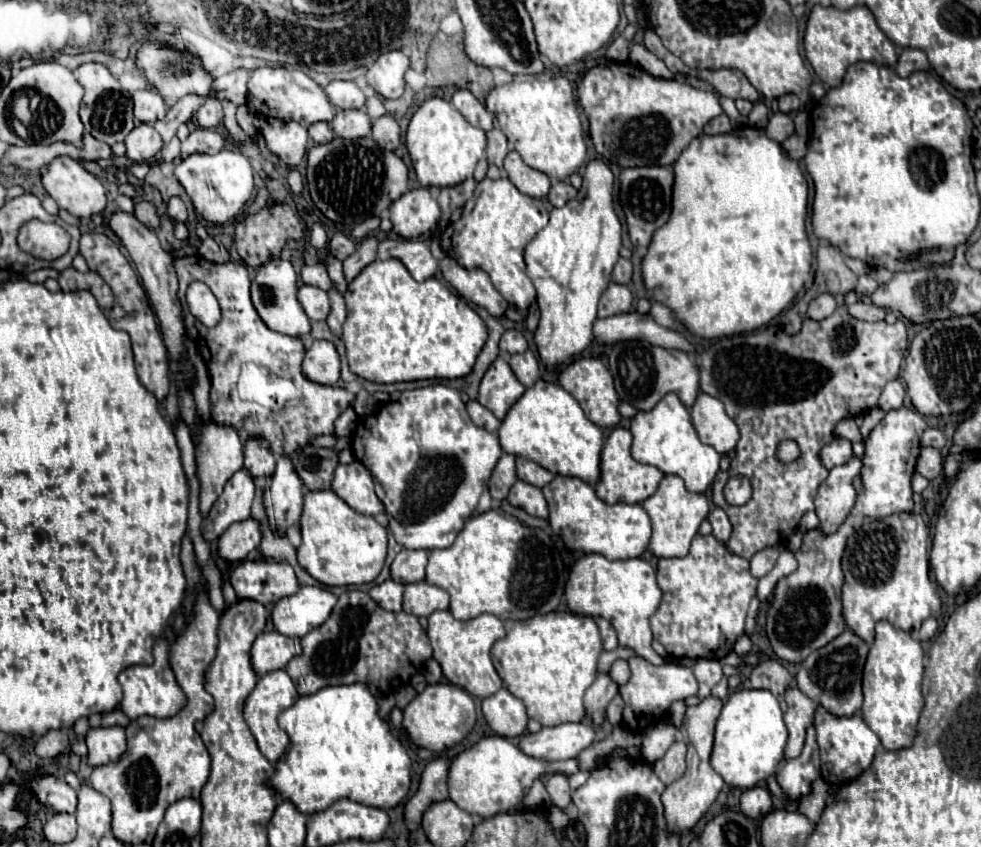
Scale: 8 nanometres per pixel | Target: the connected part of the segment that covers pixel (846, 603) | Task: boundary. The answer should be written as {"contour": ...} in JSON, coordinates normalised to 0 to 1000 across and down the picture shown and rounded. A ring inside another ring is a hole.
{"contour":[[[908,607],[898,614],[882,612],[880,621],[863,638],[859,652],[859,730],[863,741],[886,763],[890,760],[892,734],[896,732],[904,732],[923,746],[933,746],[943,730],[959,725],[955,689],[947,680],[945,619],[939,609],[931,607],[935,621],[925,626],[923,612],[925,607]]]}

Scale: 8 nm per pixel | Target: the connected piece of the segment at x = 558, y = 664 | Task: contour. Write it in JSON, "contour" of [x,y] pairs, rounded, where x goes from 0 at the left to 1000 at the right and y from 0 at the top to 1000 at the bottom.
{"contour":[[[560,723],[556,727],[543,727],[539,732],[517,732],[515,746],[515,753],[503,760],[501,779],[507,796],[515,805],[515,812],[535,831],[537,845],[547,850],[551,857],[592,852],[596,848],[594,819],[609,800],[609,779],[615,770],[607,732],[602,727],[588,727],[582,723]]]}

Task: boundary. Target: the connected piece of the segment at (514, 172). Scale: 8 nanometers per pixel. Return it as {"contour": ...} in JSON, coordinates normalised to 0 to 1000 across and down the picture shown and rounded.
{"contour":[[[519,179],[517,187],[515,187],[515,201],[519,205],[519,213],[537,231],[541,234],[549,234],[549,236],[556,236],[558,234],[558,227],[562,222],[562,213],[558,205],[549,203],[549,201],[543,201],[539,198],[529,179]]]}

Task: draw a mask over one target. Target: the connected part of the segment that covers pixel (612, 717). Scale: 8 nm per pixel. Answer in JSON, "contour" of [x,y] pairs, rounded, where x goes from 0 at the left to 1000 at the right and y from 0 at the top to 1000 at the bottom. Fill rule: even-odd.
{"contour":[[[629,819],[619,834],[619,852],[629,857],[633,852],[633,843],[635,843],[635,824]]]}

